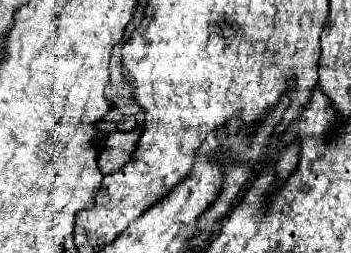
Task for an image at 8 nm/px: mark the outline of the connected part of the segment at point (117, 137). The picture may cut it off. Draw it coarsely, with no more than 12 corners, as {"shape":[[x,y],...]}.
{"shape":[[138,126],[130,132],[110,132],[98,156],[102,174],[120,170],[140,140]]}

